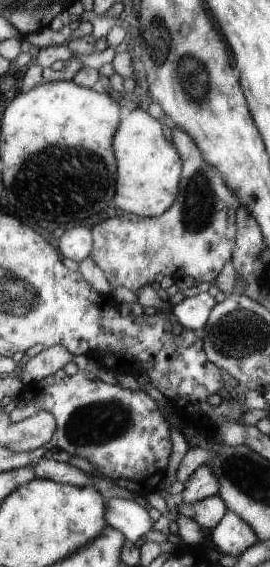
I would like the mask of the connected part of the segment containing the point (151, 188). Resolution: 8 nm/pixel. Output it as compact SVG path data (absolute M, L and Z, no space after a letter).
M131 108L120 122L113 146L119 168L116 208L139 217L157 217L166 213L178 196L182 158L176 146L162 138L162 124L148 111Z

